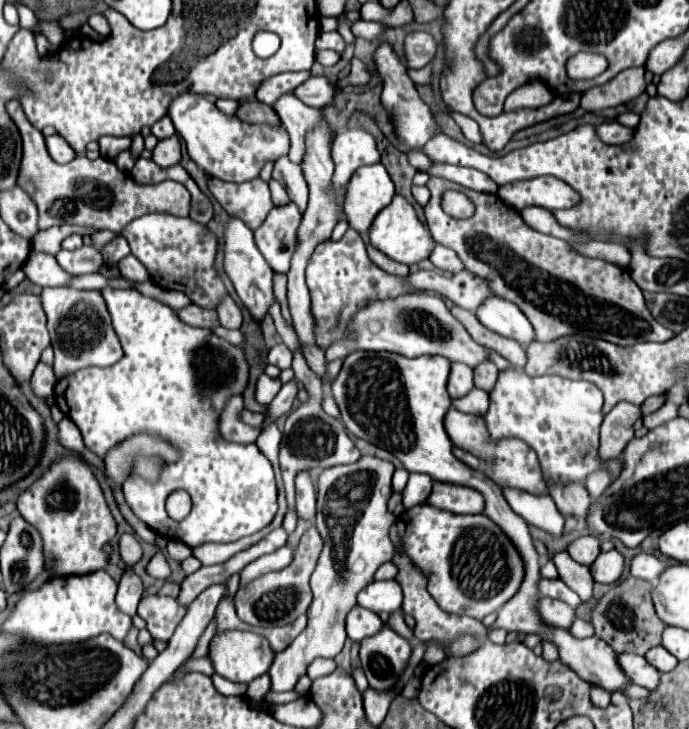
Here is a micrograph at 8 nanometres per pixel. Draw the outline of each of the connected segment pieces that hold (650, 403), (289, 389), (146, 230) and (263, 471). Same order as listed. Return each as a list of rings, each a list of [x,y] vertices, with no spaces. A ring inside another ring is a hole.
[[[650,396],[644,404],[642,404],[642,416],[648,416],[652,412],[656,412],[664,402],[664,396]]]
[[[292,378],[290,382],[286,382],[286,384],[282,386],[282,390],[280,390],[280,392],[276,394],[276,398],[272,400],[270,410],[268,410],[268,416],[266,416],[264,424],[262,424],[262,428],[268,426],[270,422],[274,422],[276,418],[280,418],[282,414],[286,414],[286,412],[292,408],[292,402],[294,402],[294,398],[296,398],[296,392],[298,392],[298,382],[296,382],[296,378]]]
[[[146,214],[130,222],[122,236],[128,240],[132,254],[146,266],[152,282],[166,290],[182,290],[190,300],[202,308],[216,308],[218,300],[226,294],[226,288],[214,272],[216,236],[198,226],[190,218],[172,218],[170,214]]]
[[[104,288],[102,296],[112,316],[112,326],[124,348],[124,356],[114,366],[84,368],[60,378],[54,388],[54,398],[58,408],[82,432],[86,448],[102,460],[106,458],[108,450],[136,434],[162,438],[166,444],[174,446],[180,452],[180,458],[176,462],[162,464],[156,482],[148,482],[138,474],[128,476],[124,482],[124,498],[130,510],[158,536],[164,536],[166,540],[180,540],[190,548],[206,542],[236,542],[242,536],[250,536],[268,526],[278,510],[278,490],[270,460],[258,450],[256,444],[228,442],[218,430],[218,418],[226,402],[232,396],[242,394],[248,386],[250,366],[244,350],[216,336],[208,328],[188,326],[178,318],[176,310],[140,294],[136,288]],[[174,490],[186,490],[192,496],[192,512],[180,522],[172,520],[164,510],[164,502]]]

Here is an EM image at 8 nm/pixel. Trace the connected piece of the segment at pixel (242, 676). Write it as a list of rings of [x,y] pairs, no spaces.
[[[224,632],[210,642],[216,674],[232,682],[250,684],[268,672],[274,652],[266,638],[252,632]]]

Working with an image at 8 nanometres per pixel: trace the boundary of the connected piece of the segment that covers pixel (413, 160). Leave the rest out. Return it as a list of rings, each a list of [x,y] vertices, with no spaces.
[[[417,150],[409,152],[408,161],[417,171],[426,172],[432,165],[432,161],[422,151]]]

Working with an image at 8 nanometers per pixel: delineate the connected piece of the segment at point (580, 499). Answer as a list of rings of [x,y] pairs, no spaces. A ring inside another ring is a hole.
[[[584,484],[570,486],[548,486],[548,494],[554,498],[558,510],[564,516],[574,516],[578,520],[586,520],[590,512],[592,498],[588,496]]]

